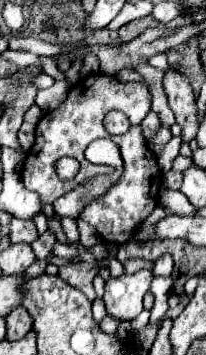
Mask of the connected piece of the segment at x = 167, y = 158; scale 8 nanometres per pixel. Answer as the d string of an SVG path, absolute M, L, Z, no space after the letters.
M181 136L173 137L157 156L158 165L163 173L171 170L173 160L179 155L181 144Z

